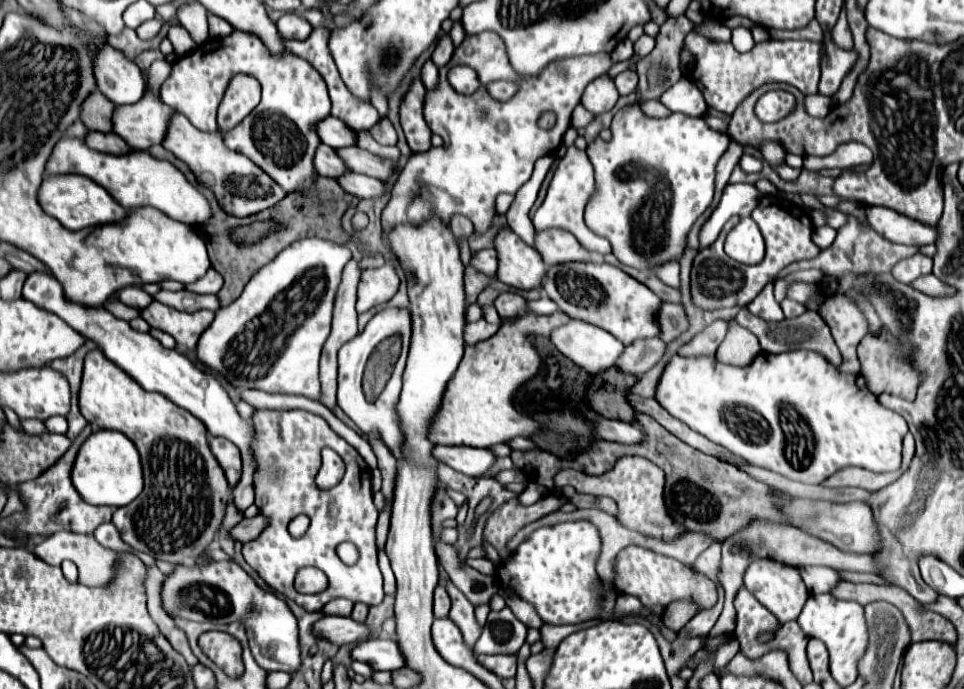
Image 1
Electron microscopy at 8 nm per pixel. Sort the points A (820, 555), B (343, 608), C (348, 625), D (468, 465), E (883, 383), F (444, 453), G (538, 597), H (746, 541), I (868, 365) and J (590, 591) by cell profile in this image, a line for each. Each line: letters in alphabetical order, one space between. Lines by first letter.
A H
B
C
D F
E I
G J

